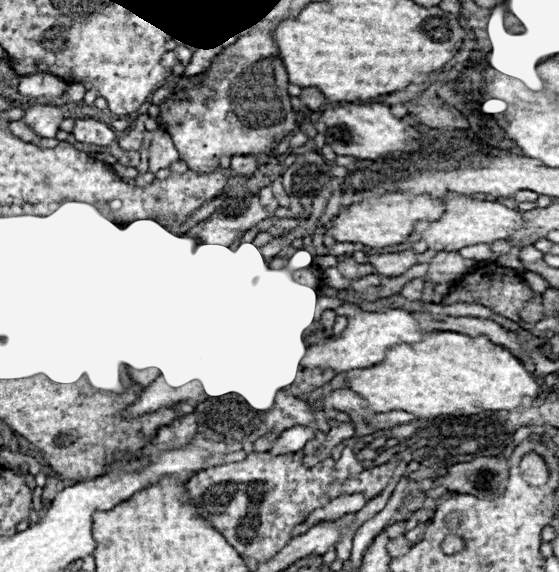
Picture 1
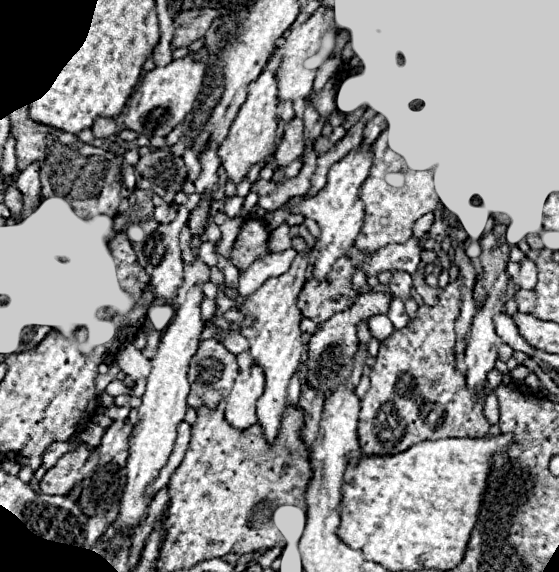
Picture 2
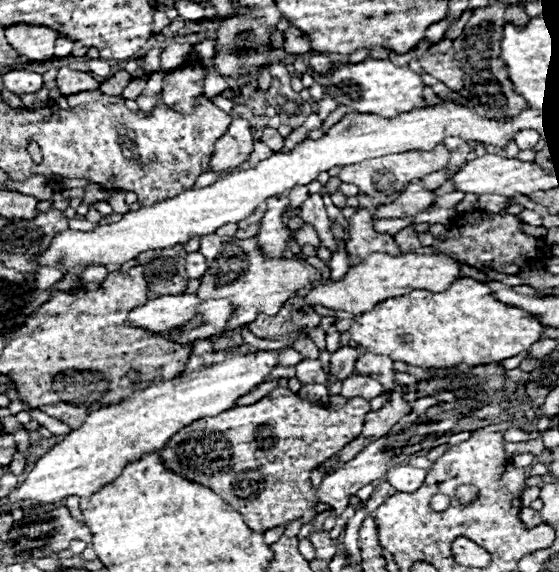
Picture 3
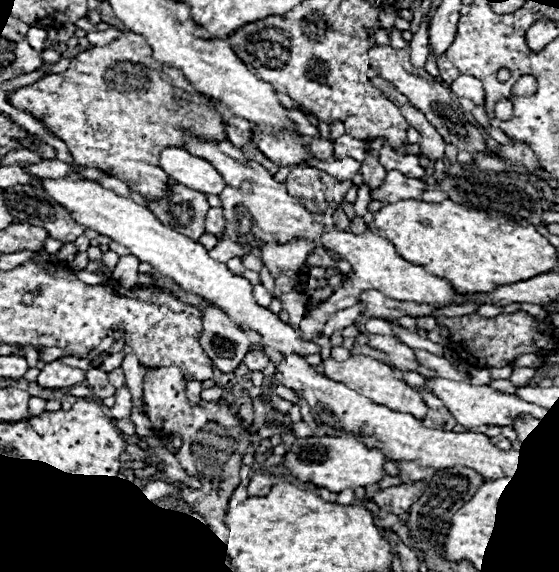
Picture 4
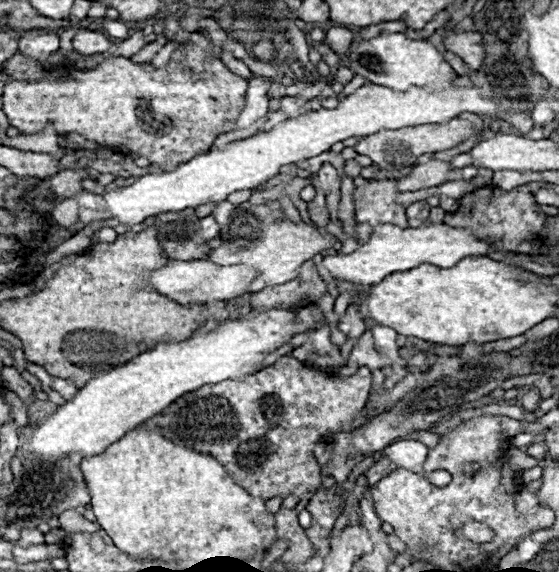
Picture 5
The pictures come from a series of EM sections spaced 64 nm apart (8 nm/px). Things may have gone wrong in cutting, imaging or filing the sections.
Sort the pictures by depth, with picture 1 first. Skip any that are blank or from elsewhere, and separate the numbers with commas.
1, 2, 4, 3, 5

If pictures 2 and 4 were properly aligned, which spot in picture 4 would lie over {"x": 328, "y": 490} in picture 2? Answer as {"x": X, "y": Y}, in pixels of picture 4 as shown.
{"x": 183, "y": 44}

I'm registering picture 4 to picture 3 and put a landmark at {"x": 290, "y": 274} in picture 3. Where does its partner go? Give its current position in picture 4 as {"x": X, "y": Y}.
{"x": 310, "y": 238}

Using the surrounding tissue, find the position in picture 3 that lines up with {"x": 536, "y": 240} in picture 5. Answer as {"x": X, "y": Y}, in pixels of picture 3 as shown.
{"x": 526, "y": 261}

